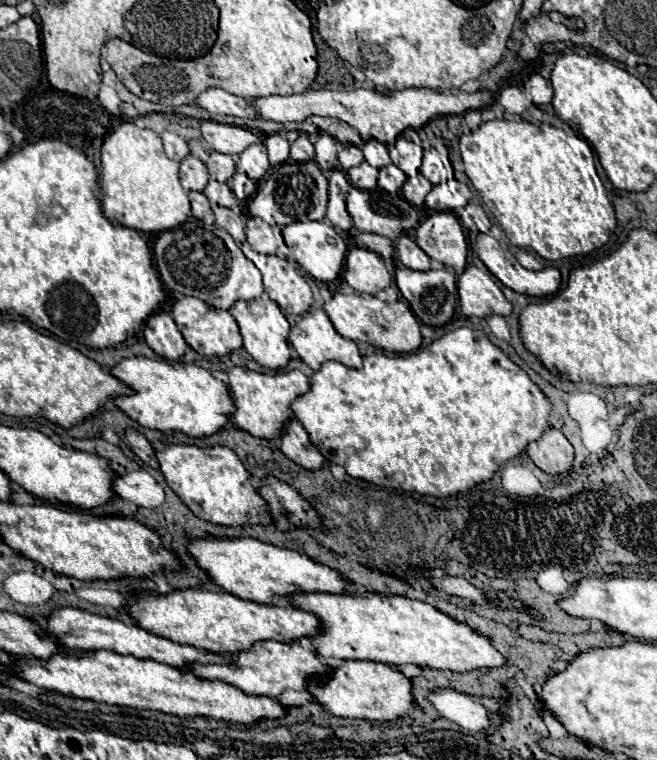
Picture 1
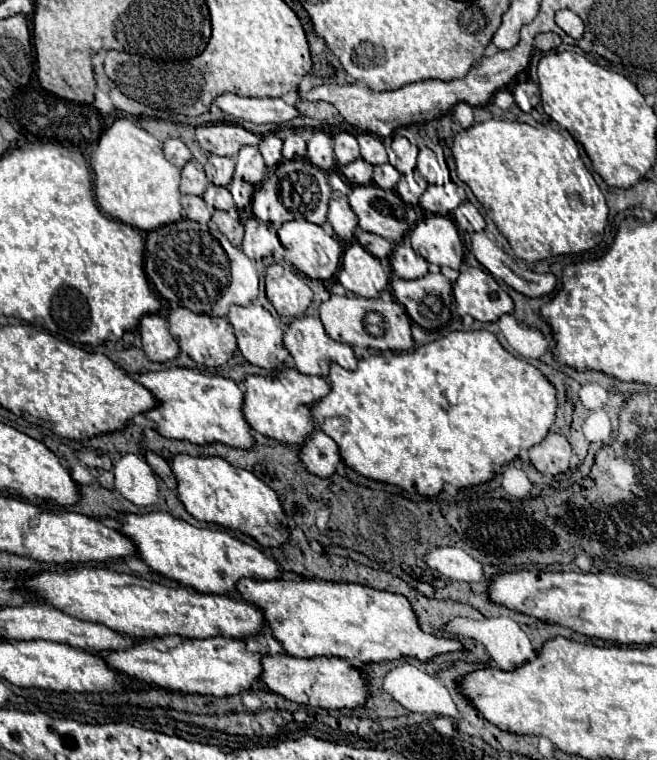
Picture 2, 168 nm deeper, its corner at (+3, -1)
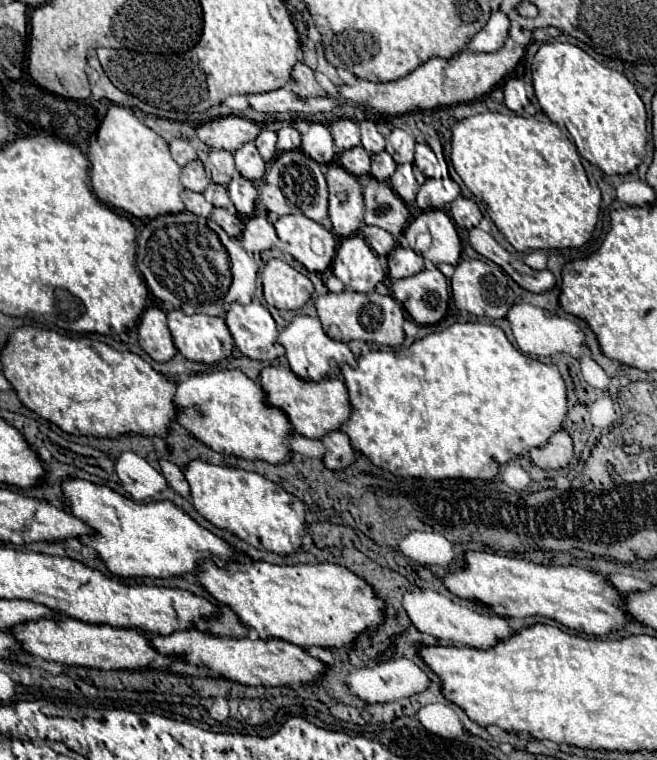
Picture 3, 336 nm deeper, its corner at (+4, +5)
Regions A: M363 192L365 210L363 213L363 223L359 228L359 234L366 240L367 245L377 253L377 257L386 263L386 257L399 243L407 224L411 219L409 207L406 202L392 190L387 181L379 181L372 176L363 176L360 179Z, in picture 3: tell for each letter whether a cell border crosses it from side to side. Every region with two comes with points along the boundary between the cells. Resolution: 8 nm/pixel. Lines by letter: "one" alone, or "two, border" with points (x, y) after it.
A: two, border (363, 223), (380, 226), (397, 239)

